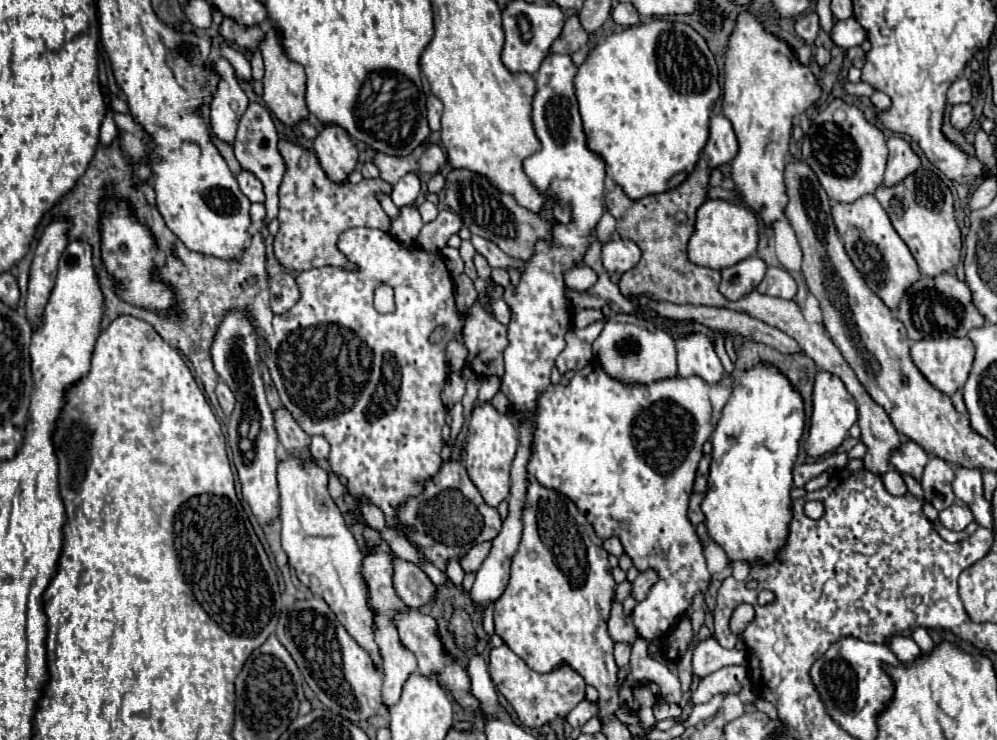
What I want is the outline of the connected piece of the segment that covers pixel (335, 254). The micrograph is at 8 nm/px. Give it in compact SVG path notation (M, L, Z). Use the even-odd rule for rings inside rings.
M285 140L279 142L279 152L285 160L287 172L279 188L281 226L273 242L277 260L287 270L295 270L295 272L303 272L319 266L343 266L355 270L355 266L349 264L345 256L337 250L335 242L343 230L349 230L353 226L379 228L383 232L389 232L391 220L379 206L375 192L389 194L391 184L387 184L381 178L371 178L371 180L363 178L359 184L353 184L353 188L347 188L347 184L339 186L337 182L325 176L313 152Z

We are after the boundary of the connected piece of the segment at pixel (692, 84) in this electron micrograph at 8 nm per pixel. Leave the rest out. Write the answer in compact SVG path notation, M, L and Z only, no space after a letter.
M655 18L647 24L641 24L641 26L631 26L631 28L625 28L621 32L613 32L611 36L607 36L601 44L597 44L587 60L579 66L577 74L575 74L575 96L577 96L577 102L579 102L579 114L581 114L581 120L583 120L583 132L587 136L587 148L591 152L595 152L603 162L605 162L605 170L607 170L607 176L611 180L615 180L629 198L633 200L639 200L643 196L649 196L649 194L659 194L659 192L665 192L669 190L667 188L667 182L671 180L671 176L679 174L679 172L691 172L701 156L701 150L709 138L709 116L711 116L711 108L715 104L715 100L719 98L719 70L717 70L717 64L715 64L715 58L711 54L711 50L707 48L703 36L699 36L691 26L683 24L683 22L669 22L669 20L663 20L663 18Z

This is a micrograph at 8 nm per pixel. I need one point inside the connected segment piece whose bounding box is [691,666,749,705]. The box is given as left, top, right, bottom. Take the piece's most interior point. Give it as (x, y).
(731, 679)

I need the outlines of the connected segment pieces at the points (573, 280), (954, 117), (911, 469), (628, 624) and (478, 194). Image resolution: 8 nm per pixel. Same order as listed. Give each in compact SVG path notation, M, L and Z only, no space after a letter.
M589 266L573 268L565 272L565 284L575 292L585 292L597 282L597 274Z
M957 104L951 108L951 126L957 130L965 130L973 120L973 110L969 104Z
M905 440L901 442L901 446L897 450L893 450L889 462L905 474L911 474L915 480L921 480L921 470L925 468L925 462L929 460L929 456L925 454L925 450L913 442L913 440Z
M613 602L613 612L609 618L609 636L613 638L613 642L623 642L629 646L633 646L633 642L639 638L637 628L633 626L633 616L627 616L623 612L621 602Z
M453 168L445 176L445 204L463 220L463 226L471 234L495 242L507 256L527 260L533 254L533 246L541 238L551 238L551 226L539 220L537 214L517 204L511 194L497 190L485 176L465 168Z

